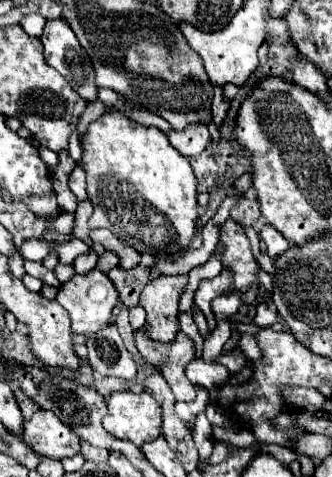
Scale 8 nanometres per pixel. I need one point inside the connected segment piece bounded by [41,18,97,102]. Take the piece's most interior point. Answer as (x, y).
(62, 51)

